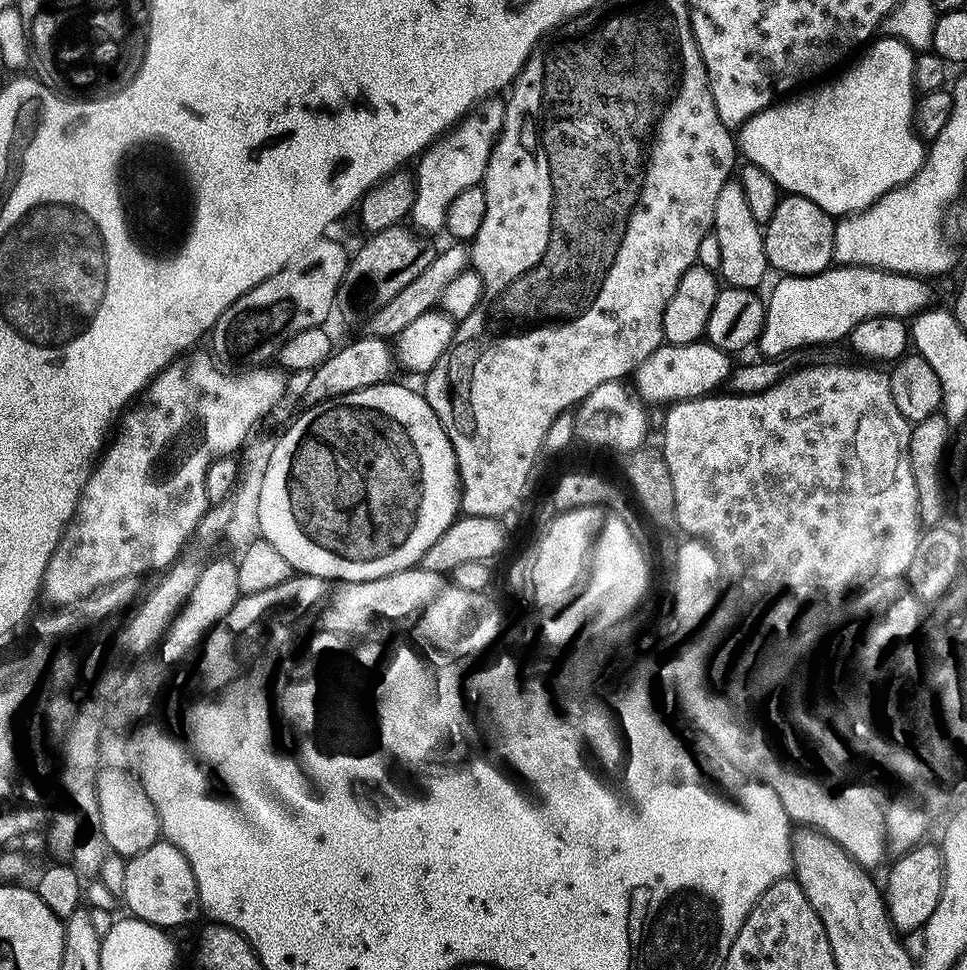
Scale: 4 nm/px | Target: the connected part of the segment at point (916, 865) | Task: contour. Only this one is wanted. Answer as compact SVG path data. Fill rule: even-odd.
M921 842L915 848L901 851L901 856L892 864L888 872L888 885L882 888L888 919L897 933L923 929L934 914L943 890L944 860L935 843Z

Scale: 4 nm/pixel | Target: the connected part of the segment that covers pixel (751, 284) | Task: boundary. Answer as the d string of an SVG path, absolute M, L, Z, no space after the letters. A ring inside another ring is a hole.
M729 179L722 186L718 202L714 202L712 232L718 238L718 250L722 253L718 269L719 279L729 288L759 289L764 275L769 275L770 272L764 249L764 233L754 214L750 214L750 206L746 202L746 194L742 194L739 179Z

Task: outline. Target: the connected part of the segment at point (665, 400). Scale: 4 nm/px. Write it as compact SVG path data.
M707 342L694 344L660 345L646 362L642 362L634 373L634 387L637 397L645 405L664 404L671 406L678 400L697 400L700 396L711 396L719 384L728 380L734 369L733 357L727 352L718 350Z

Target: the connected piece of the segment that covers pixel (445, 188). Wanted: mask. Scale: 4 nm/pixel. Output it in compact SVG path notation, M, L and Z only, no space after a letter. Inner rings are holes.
M500 98L485 100L468 115L463 116L449 132L445 132L425 152L420 153L414 164L416 193L410 217L413 229L424 234L443 233L446 210L450 210L450 202L454 202L454 198L458 198L462 190L475 188L483 181L486 166L490 162L490 154L500 139L504 106L505 101Z

